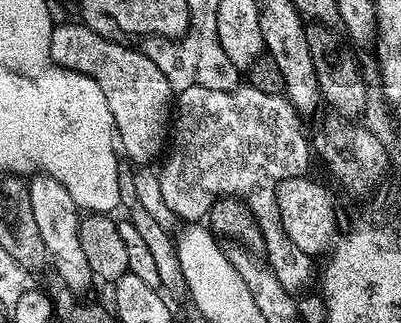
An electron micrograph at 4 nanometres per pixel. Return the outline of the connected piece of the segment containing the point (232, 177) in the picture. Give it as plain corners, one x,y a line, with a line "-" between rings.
239,84
234,90
216,90
192,86
180,91
175,98
175,121
171,126
171,149
165,167
159,170
162,200
178,219
193,224
208,215
213,199
240,198
251,208
265,241
264,257
279,276
279,284
291,292
298,292
313,274
314,259
304,254
283,232
277,207
277,183
282,178
299,178
306,173
311,159
311,142
301,131
298,111
281,94
268,94
252,84

